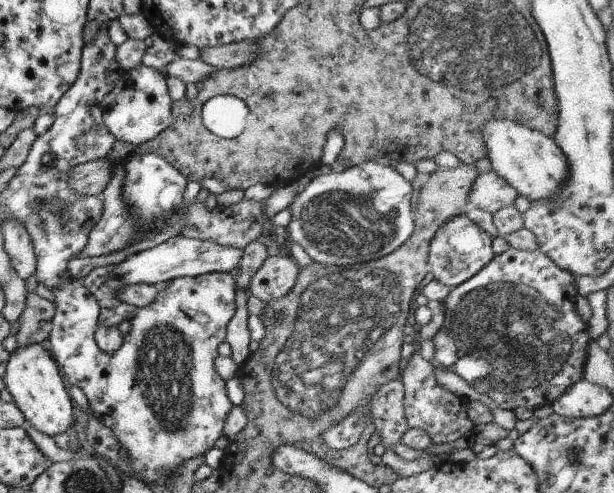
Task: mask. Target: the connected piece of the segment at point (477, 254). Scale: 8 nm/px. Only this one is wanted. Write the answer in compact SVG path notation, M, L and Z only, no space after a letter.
M464 215L454 216L448 222L444 222L429 243L427 262L432 280L447 286L448 289L454 289L468 278L472 278L482 266L486 266L494 258L494 252L490 248L492 239Z

